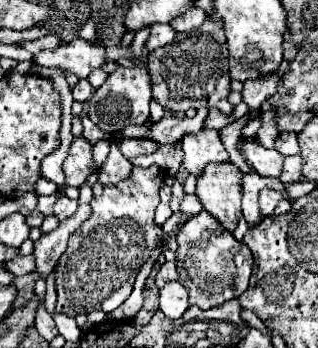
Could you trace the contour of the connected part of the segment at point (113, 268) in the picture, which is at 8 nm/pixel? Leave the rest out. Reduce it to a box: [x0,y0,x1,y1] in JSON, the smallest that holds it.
[55,165,167,317]

